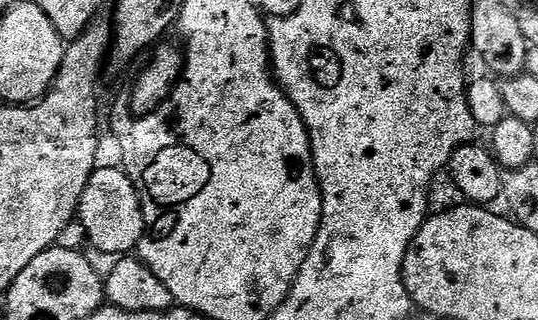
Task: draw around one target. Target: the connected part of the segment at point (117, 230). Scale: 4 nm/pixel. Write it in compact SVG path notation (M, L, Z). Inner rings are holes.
M98 166L87 181L87 189L81 194L79 223L85 226L85 235L97 251L112 257L125 257L136 252L145 235L145 211L135 185L120 166Z

